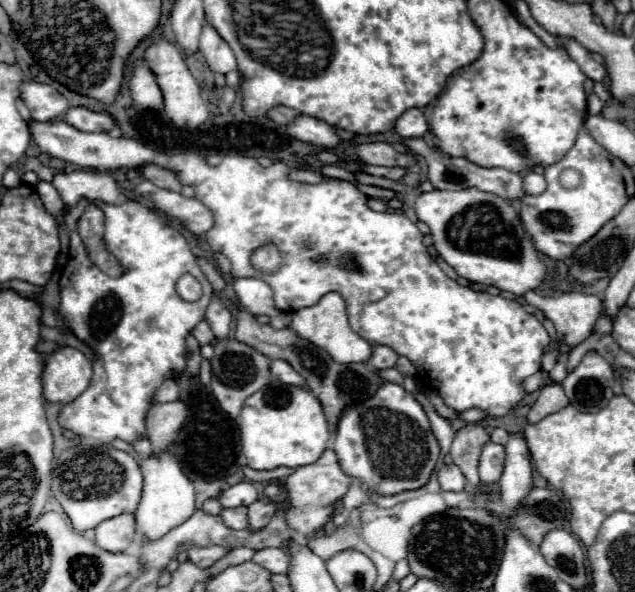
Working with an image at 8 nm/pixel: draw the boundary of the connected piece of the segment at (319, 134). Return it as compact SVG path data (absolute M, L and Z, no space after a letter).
M303 114L293 118L285 126L285 134L295 140L301 140L301 142L315 144L319 148L335 148L341 142L339 136L335 134L333 126L329 126L327 122L317 120L313 116L303 116Z

